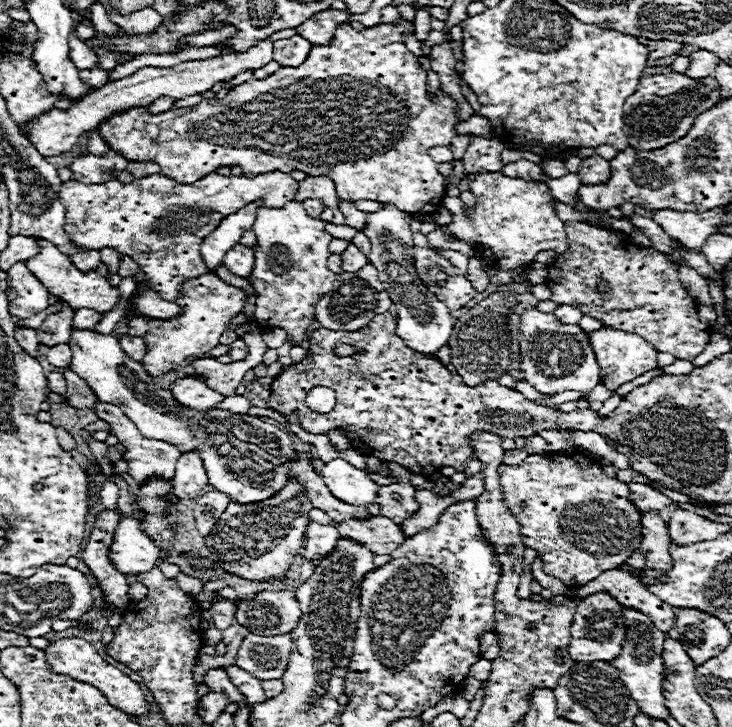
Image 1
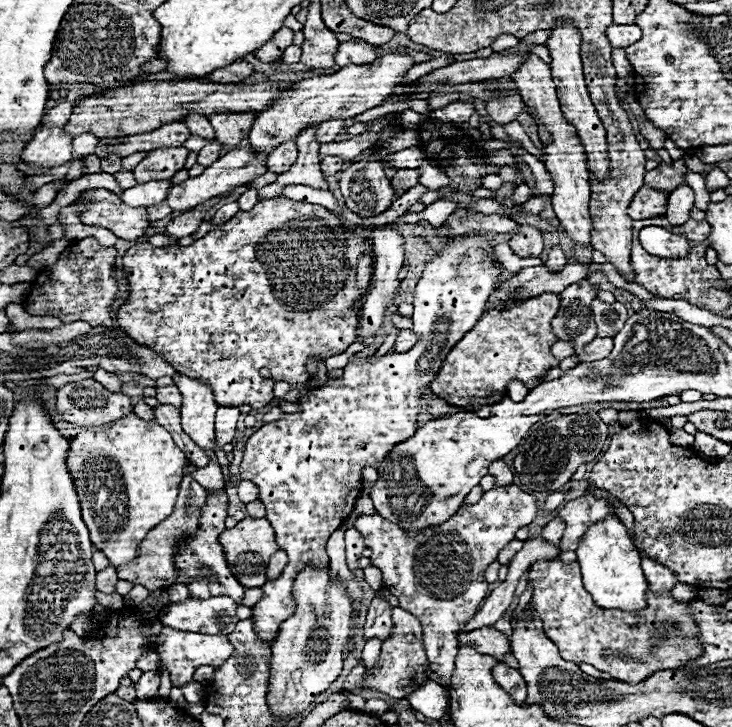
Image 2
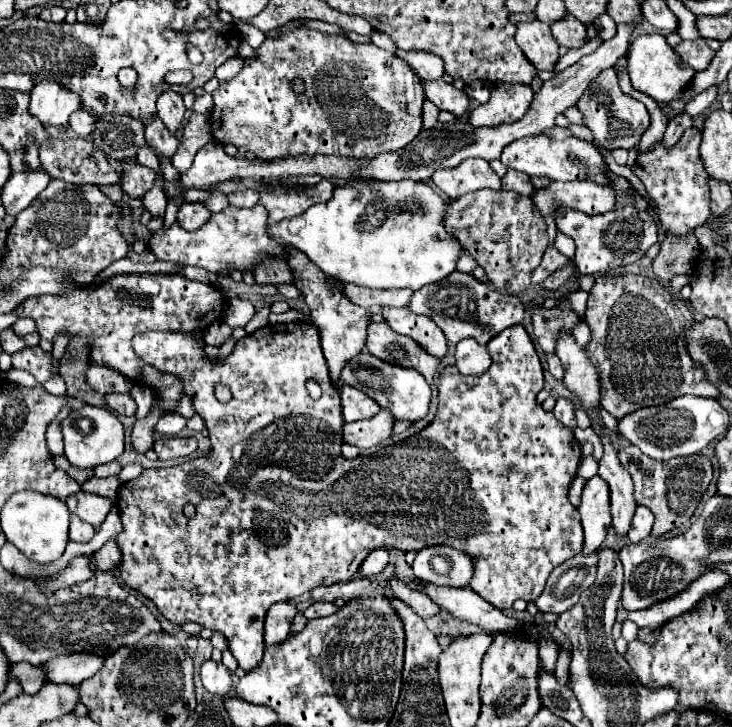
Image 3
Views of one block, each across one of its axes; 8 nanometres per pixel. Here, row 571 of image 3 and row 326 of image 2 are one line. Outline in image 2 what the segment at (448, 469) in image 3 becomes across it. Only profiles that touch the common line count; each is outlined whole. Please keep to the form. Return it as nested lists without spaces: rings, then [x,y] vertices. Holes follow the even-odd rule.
[[[284,196],[270,198],[270,200],[260,200],[254,208],[248,212],[238,212],[232,216],[228,222],[220,226],[212,226],[210,232],[192,242],[190,246],[152,246],[150,242],[142,242],[132,246],[124,258],[122,258],[122,270],[124,276],[128,276],[128,292],[130,296],[126,302],[118,308],[116,318],[120,328],[138,344],[144,344],[156,352],[160,352],[180,374],[190,376],[194,380],[202,380],[208,384],[214,392],[214,400],[218,406],[242,406],[250,404],[252,408],[264,408],[272,402],[274,398],[274,384],[276,382],[288,382],[288,384],[304,384],[310,380],[310,374],[306,370],[306,362],[310,358],[316,360],[326,360],[328,356],[342,354],[350,344],[356,342],[356,328],[358,328],[358,310],[356,302],[364,294],[364,290],[370,286],[370,276],[372,276],[372,244],[366,242],[360,234],[346,230],[336,214],[326,210],[320,204],[308,204],[308,202],[298,202],[290,200]],[[544,292],[522,302],[508,302],[500,310],[488,310],[448,352],[436,378],[430,382],[430,390],[452,406],[476,412],[482,406],[498,404],[506,396],[506,388],[512,380],[524,382],[528,390],[536,388],[546,372],[560,364],[550,352],[558,340],[552,332],[552,318],[558,308],[560,296]]]

